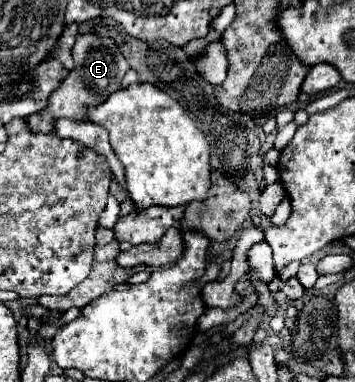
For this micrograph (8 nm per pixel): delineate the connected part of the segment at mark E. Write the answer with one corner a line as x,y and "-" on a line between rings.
78,34
76,44
72,48
72,60
74,68
68,72
68,76
62,80
62,86
50,94
50,106
42,110
42,114
32,114
28,118
28,126
32,132
52,132
52,122
56,118
70,118
70,120
84,120
86,118
86,106
96,106
102,100
106,100
112,92
116,92
122,84
124,74
130,70
128,60
118,50
118,44
114,38
104,38
98,34

